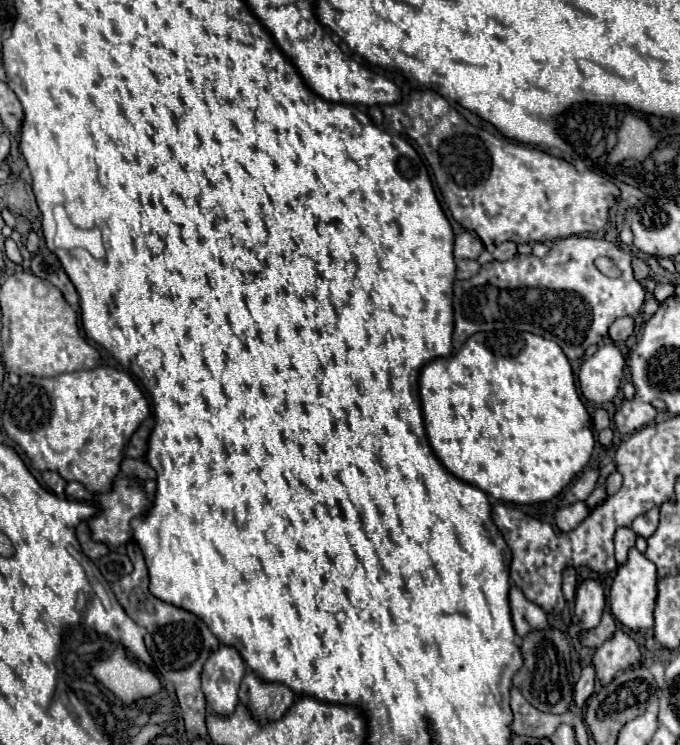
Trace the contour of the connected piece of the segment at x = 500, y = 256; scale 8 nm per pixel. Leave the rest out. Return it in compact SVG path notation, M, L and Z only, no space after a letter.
M506 241L506 243L500 243L500 245L494 249L492 255L494 255L496 261L508 261L508 259L512 259L516 253L518 253L518 251L516 251L516 243Z

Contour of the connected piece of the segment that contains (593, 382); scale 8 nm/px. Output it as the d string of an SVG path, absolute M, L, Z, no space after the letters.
M608 343L588 357L578 373L580 391L588 401L608 403L616 397L624 375L624 357L616 345Z

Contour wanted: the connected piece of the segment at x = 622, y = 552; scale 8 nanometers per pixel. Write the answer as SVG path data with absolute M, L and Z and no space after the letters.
M618 527L614 535L614 545L616 545L616 561L622 565L628 557L628 549L634 547L636 543L636 533L630 527Z

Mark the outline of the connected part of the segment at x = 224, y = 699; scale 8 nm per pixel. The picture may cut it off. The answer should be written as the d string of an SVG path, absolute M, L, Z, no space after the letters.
M220 645L204 663L202 691L208 705L218 715L230 715L238 703L238 687L246 673L246 663L238 649Z

